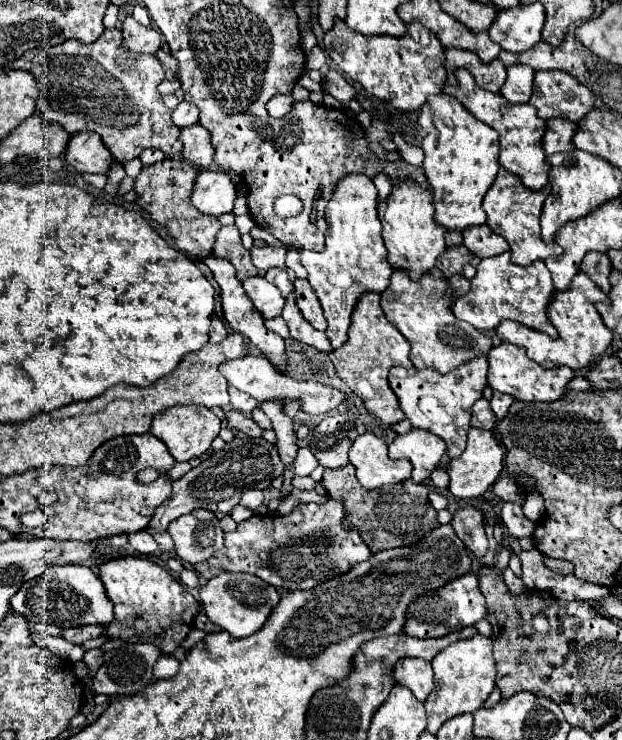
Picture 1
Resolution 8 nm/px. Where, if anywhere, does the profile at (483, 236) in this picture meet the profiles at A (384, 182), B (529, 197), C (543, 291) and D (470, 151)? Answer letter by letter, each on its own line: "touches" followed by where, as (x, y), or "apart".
A: apart
B: touches (499, 235)
C: touches (495, 255)
D: touches (473, 225)

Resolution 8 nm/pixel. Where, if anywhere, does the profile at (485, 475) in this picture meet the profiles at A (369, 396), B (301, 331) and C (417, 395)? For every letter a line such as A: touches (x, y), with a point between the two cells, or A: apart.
A: apart
B: apart
C: touches (465, 446)

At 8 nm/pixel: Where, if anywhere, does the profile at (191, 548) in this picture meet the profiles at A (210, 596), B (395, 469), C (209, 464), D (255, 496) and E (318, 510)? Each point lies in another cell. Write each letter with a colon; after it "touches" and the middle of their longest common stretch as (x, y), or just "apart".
A: apart
B: apart
C: touches (189, 512)
D: apart
E: touches (215, 554)

